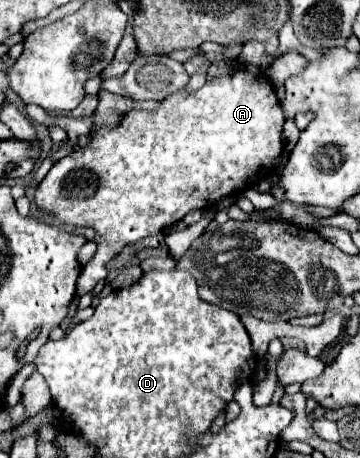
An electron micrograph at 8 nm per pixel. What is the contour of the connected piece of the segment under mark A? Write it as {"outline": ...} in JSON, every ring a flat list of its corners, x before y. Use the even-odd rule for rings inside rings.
{"outline":[[238,69,206,83,196,93,180,89,168,95,158,109,126,113,112,129,100,129,92,143,74,149,70,155,54,163,34,193,34,203,40,211,58,219,64,225,92,227,96,231,96,255,82,267,76,283,76,295,82,297,96,289,106,277,106,263,126,245,132,245,148,235,156,235,178,223,192,209,208,209,222,197,242,193,252,181,274,169,276,155,282,153,284,115,274,87,264,75,252,75]]}

